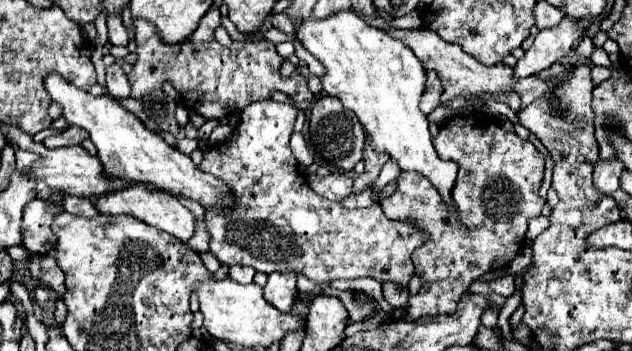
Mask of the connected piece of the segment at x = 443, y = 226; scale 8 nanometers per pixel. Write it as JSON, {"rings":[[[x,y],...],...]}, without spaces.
{"rings":[[[485,113],[453,117],[441,125],[441,131],[433,139],[433,145],[441,159],[451,159],[459,165],[459,175],[451,191],[453,205],[447,205],[429,180],[415,171],[402,172],[397,177],[397,191],[381,201],[383,213],[389,219],[407,219],[407,215],[415,217],[417,225],[431,235],[431,241],[427,245],[421,245],[413,253],[415,273],[421,277],[423,285],[421,291],[409,299],[409,311],[403,321],[417,321],[425,315],[455,313],[461,295],[477,277],[513,261],[513,257],[523,247],[529,219],[541,215],[541,209],[545,205],[545,199],[539,195],[545,171],[545,155],[539,153],[531,141],[521,139],[513,131],[505,131],[501,123],[495,123],[493,117]]]}

